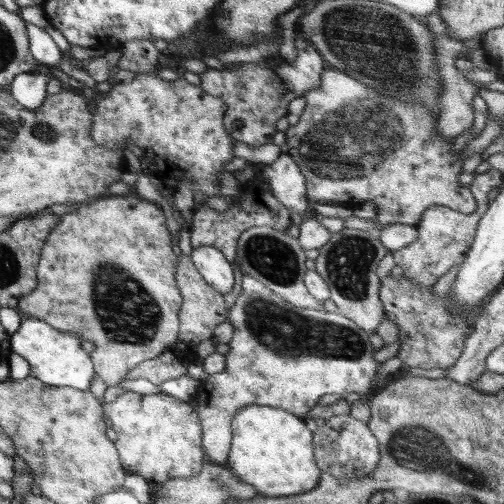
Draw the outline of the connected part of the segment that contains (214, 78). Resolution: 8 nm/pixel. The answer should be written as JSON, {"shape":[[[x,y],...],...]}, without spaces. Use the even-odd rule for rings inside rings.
{"shape":[[[295,38],[296,61],[288,63],[278,59],[259,63],[239,63],[231,69],[214,69],[207,67],[199,74],[199,86],[206,94],[222,98],[227,104],[223,123],[228,134],[235,142],[243,142],[248,146],[262,146],[272,143],[272,135],[277,131],[276,122],[287,116],[288,104],[294,98],[303,96],[310,90],[320,88],[321,74],[326,69],[323,56],[306,40]],[[240,120],[242,128],[234,128],[232,124]]]}

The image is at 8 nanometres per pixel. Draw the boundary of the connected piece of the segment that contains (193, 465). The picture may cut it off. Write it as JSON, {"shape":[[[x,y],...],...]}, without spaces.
{"shape":[[[126,391],[108,403],[105,410],[112,430],[118,435],[119,458],[129,474],[141,476],[151,485],[200,474],[207,459],[201,444],[199,416],[192,402],[181,401],[162,392],[142,395]]]}

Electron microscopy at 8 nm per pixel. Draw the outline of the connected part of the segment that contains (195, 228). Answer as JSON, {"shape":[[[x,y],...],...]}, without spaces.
{"shape":[[[261,169],[256,171],[254,181],[242,187],[241,194],[229,198],[231,207],[228,211],[218,213],[210,207],[198,205],[192,217],[191,227],[188,229],[191,236],[192,248],[199,246],[213,246],[224,253],[230,263],[235,263],[237,253],[237,240],[248,228],[268,226],[276,231],[288,232],[292,220],[288,210],[271,192],[267,178],[263,176]]]}

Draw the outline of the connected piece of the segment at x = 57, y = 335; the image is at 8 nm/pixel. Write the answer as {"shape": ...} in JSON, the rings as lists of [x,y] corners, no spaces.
{"shape":[[[23,317],[18,330],[10,335],[10,348],[25,358],[31,368],[31,376],[50,386],[70,386],[86,390],[94,378],[90,354],[80,346],[80,334],[56,330],[44,319]]]}

